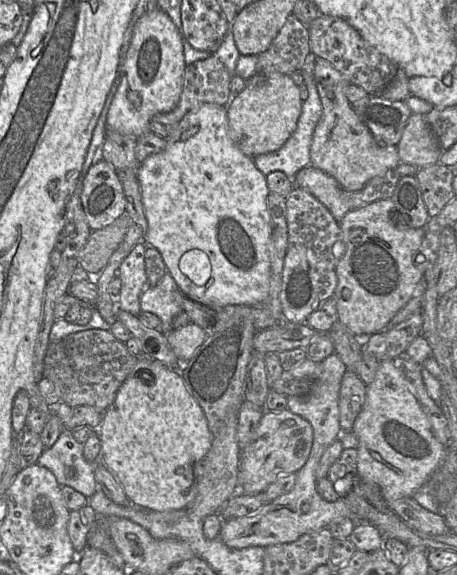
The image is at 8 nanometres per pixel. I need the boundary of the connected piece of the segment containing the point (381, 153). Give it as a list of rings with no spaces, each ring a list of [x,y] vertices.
[[[316,58],[314,79],[322,104],[322,115],[313,133],[310,149],[311,165],[332,176],[347,191],[361,190],[372,178],[384,175],[389,169],[395,169],[401,163],[397,147],[378,142],[360,120],[345,95],[345,88],[349,83],[342,74],[325,59]]]

